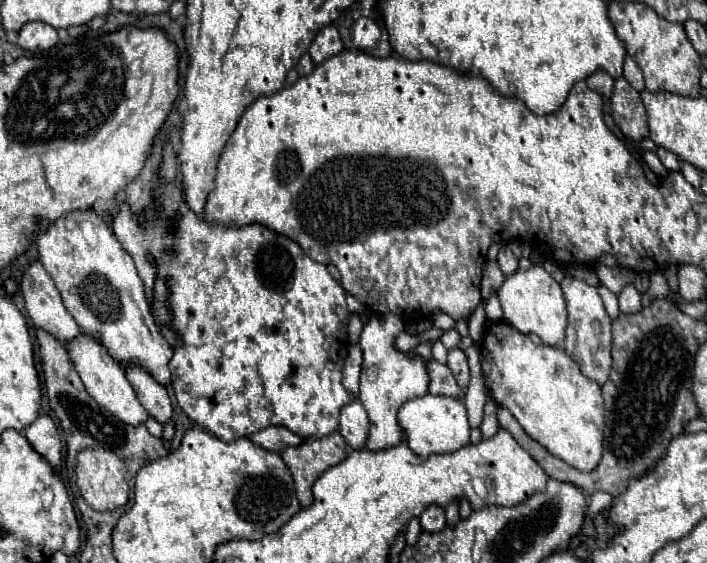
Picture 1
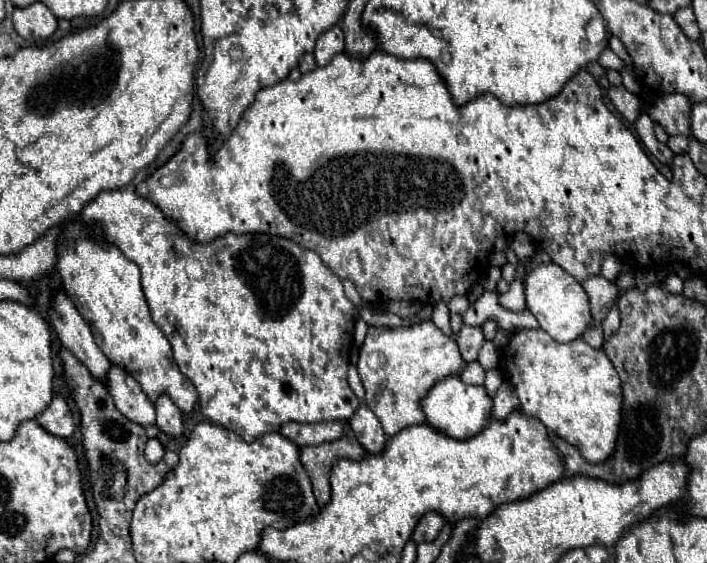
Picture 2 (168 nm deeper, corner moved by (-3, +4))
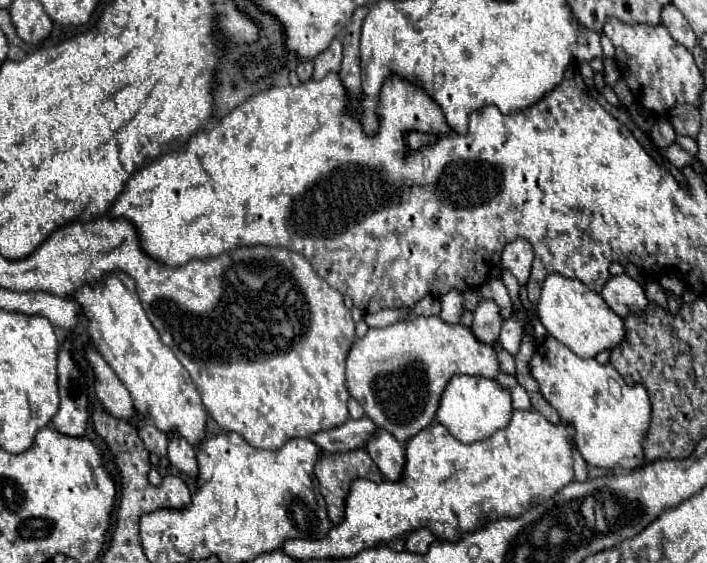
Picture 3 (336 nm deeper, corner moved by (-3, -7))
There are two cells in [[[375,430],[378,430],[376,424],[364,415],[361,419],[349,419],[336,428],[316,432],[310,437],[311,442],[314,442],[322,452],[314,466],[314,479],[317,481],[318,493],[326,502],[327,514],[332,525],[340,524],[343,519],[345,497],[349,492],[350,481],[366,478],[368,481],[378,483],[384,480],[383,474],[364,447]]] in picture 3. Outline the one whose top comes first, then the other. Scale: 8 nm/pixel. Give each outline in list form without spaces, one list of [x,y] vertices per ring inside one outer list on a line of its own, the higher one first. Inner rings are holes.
[[[364,415],[361,419],[349,419],[344,424],[316,432],[310,437],[322,454],[338,454],[364,448],[369,436],[378,430],[376,424]]]
[[[365,447],[338,454],[322,454],[316,461],[314,479],[317,481],[318,493],[322,495],[324,502],[326,502],[327,514],[332,525],[340,524],[343,519],[345,497],[349,492],[350,481],[357,478],[366,478],[368,481],[375,481],[375,483],[384,480],[383,474],[371,460]]]

